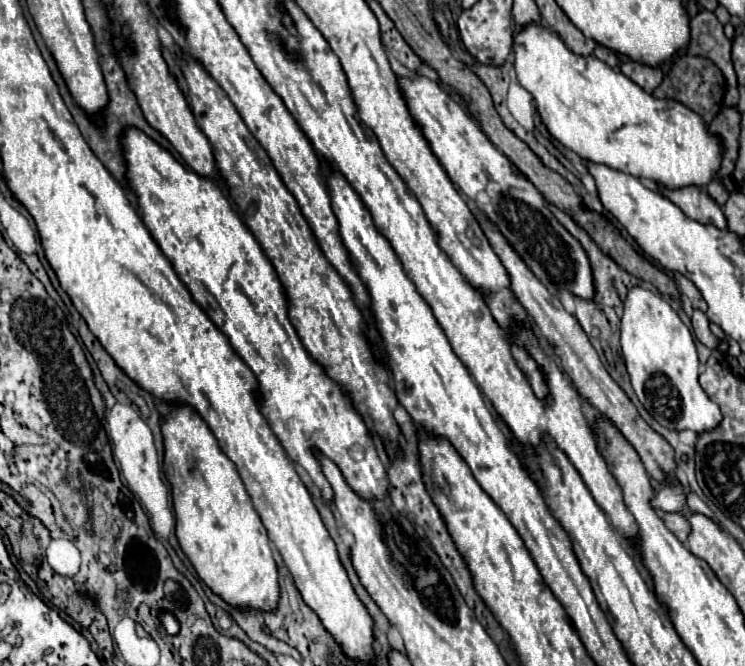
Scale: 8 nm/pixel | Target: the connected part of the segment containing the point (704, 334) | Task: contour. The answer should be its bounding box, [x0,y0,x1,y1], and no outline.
[692,311,718,349]

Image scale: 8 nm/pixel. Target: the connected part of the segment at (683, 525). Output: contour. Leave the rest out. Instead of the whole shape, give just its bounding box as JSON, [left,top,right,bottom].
[662,513,690,543]

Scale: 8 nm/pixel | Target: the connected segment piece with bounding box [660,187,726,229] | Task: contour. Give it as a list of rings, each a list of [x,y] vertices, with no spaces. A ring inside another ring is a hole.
[[[684,187],[684,189],[660,189],[672,203],[676,203],[688,217],[700,223],[710,223],[716,225],[718,229],[726,229],[726,217],[722,209],[716,205],[712,197],[708,197],[704,191],[698,187]]]

